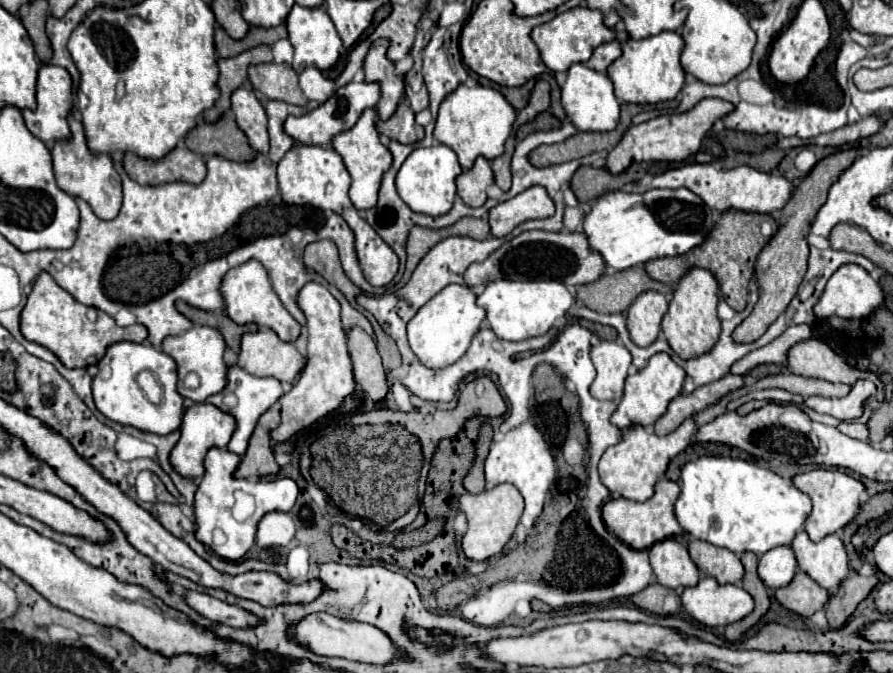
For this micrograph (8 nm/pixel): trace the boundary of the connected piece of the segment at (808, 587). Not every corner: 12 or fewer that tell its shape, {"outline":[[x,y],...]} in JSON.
{"outline":[[797,571],[775,591],[785,609],[811,617],[829,593],[807,573]]}

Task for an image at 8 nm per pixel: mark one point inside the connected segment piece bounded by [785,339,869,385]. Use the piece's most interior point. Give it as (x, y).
(812, 358)

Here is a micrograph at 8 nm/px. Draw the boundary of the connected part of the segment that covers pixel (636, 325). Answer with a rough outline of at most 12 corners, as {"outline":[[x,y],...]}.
{"outline":[[645,291],[627,311],[637,347],[657,339],[667,299]]}

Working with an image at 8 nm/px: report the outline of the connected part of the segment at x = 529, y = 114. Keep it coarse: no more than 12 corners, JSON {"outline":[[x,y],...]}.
{"outline":[[537,79],[529,103],[517,113],[515,125],[549,109],[549,83]]}

